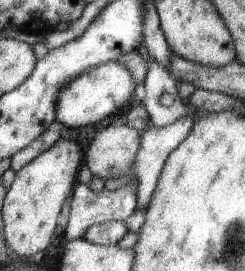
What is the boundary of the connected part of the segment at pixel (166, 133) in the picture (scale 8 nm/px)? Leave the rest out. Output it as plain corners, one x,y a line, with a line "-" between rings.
186,116
165,128
148,126
148,130
142,133
142,147
139,150
134,170
132,170
132,176
138,182
137,209
144,212
147,210
168,154
186,140
192,126
193,118

